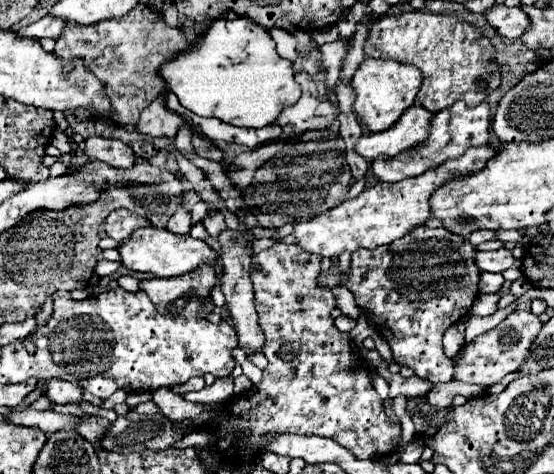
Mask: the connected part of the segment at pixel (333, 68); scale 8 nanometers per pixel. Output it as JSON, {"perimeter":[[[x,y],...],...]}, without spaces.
{"perimeter":[[[338,38],[336,42],[320,46],[324,76],[326,76],[326,82],[330,88],[334,88],[336,82],[340,80],[340,70],[344,66],[344,58],[348,54],[348,44],[350,44],[348,38]]]}

